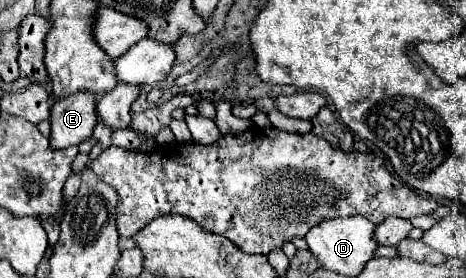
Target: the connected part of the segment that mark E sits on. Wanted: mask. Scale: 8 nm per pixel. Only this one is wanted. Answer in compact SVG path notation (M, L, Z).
M79 91L57 99L51 107L51 149L63 149L89 139L97 119L95 93Z

